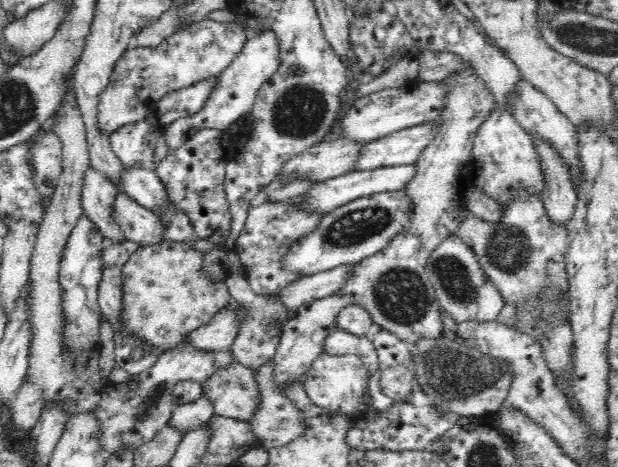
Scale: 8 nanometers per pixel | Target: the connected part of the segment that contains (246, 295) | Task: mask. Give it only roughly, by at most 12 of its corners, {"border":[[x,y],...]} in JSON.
{"border":[[242,275],[224,282],[249,312],[230,349],[254,370],[274,359],[290,312]]}

